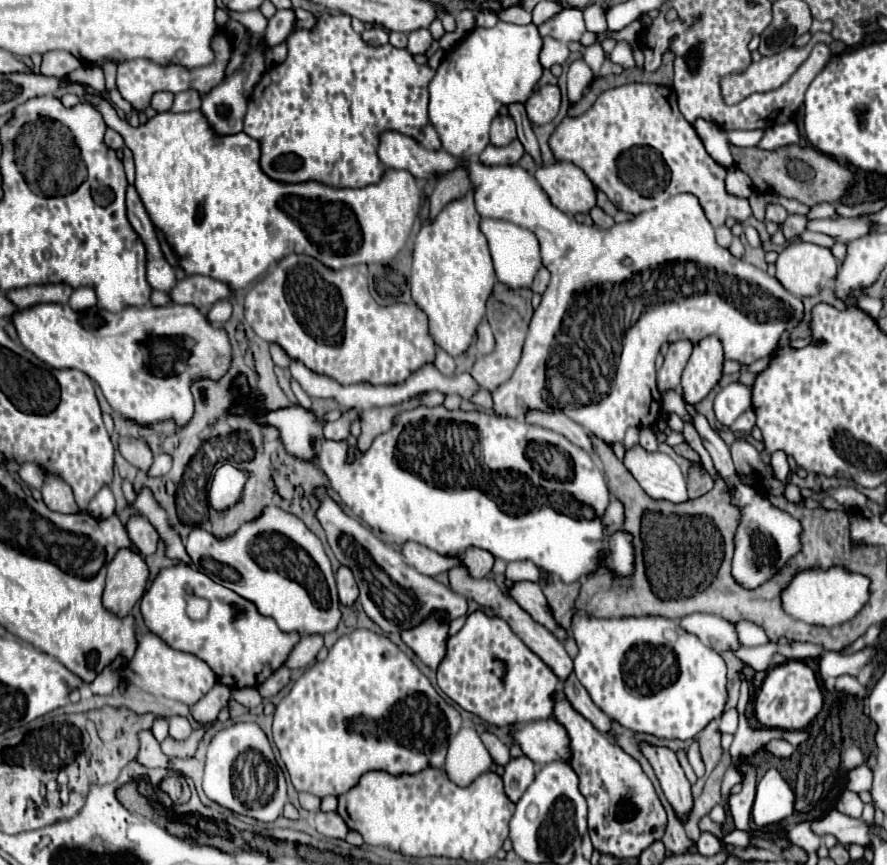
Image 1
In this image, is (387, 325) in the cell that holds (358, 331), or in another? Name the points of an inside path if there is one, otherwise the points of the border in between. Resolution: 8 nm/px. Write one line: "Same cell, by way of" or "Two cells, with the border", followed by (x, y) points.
Same cell, by way of (378, 337)

